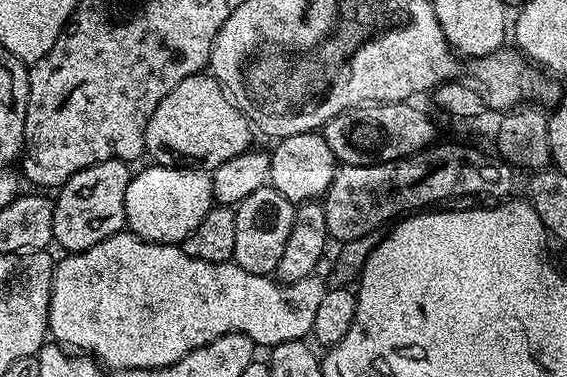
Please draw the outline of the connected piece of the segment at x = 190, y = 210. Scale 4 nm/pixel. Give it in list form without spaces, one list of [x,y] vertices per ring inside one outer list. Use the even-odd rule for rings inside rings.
[[[151,164],[139,174],[137,172],[126,189],[126,223],[132,233],[147,241],[178,245],[196,230],[214,204],[208,171]]]

